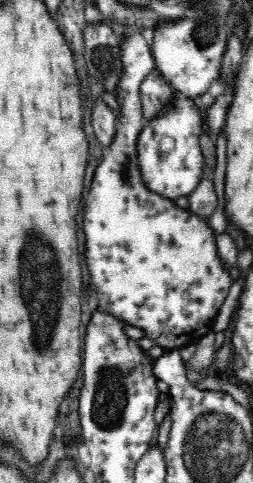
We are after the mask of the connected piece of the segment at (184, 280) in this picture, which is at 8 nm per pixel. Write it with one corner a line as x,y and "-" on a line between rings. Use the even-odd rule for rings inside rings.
127,32
119,44
123,72
119,82
117,104
121,116
113,142
104,150
103,158
95,170
95,178
89,188
89,196
83,210
83,232
85,232
85,256
87,268
91,272
91,288
97,292
97,308
114,316
129,326
141,328
144,336
153,339
157,346
165,350
180,349
187,344
197,344
212,330
215,317
219,314
229,288
234,279
229,275
229,267
223,267
217,255
216,234
202,218
179,207
174,200
159,195
143,183
138,162
137,144
140,132
145,126
145,115
140,98
142,81
155,68
154,56
147,40
137,32

